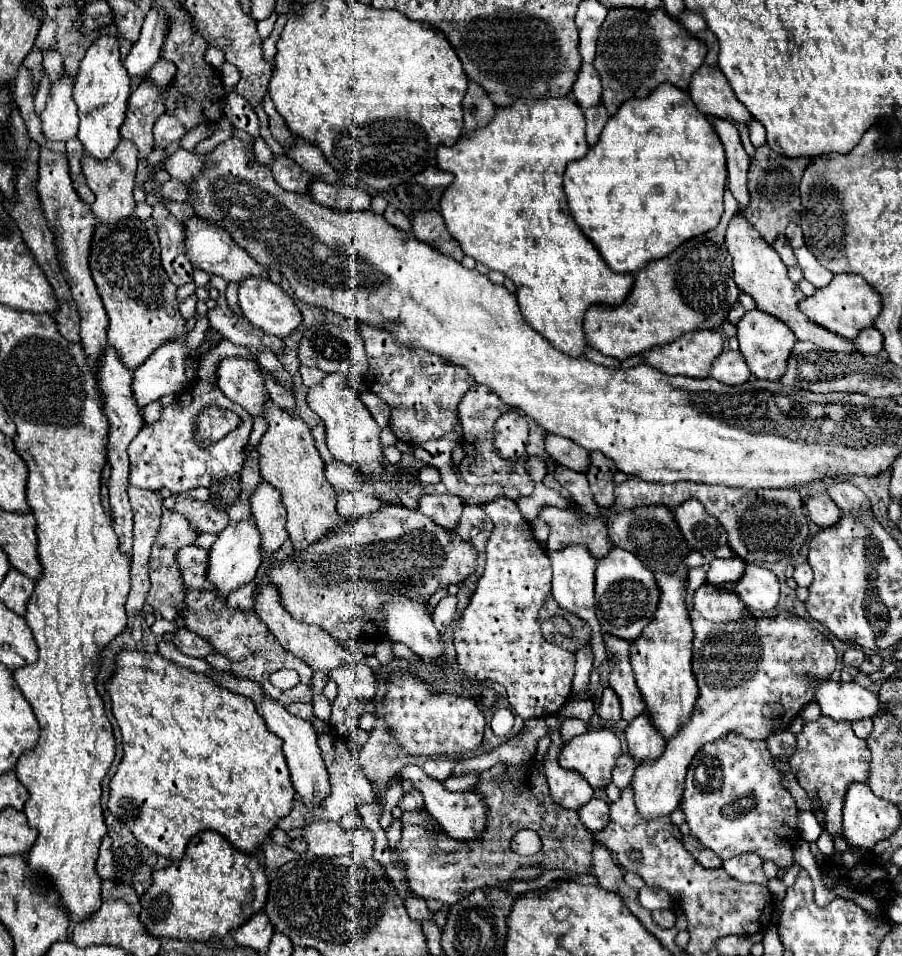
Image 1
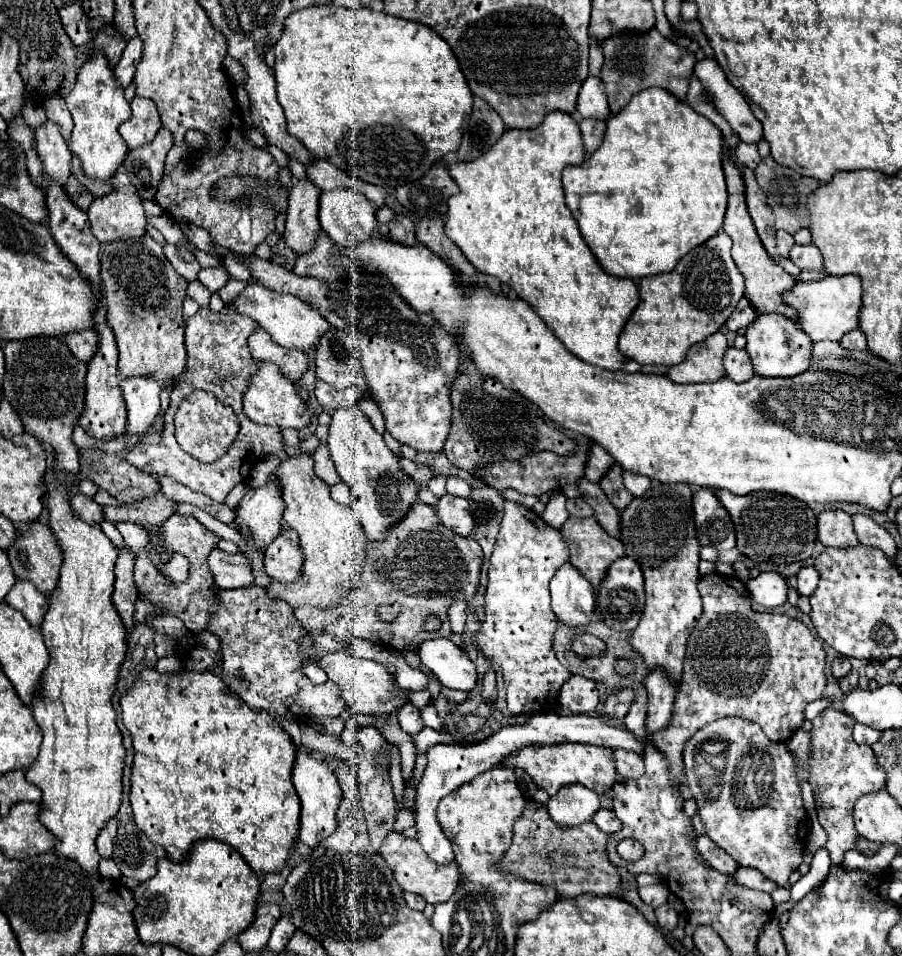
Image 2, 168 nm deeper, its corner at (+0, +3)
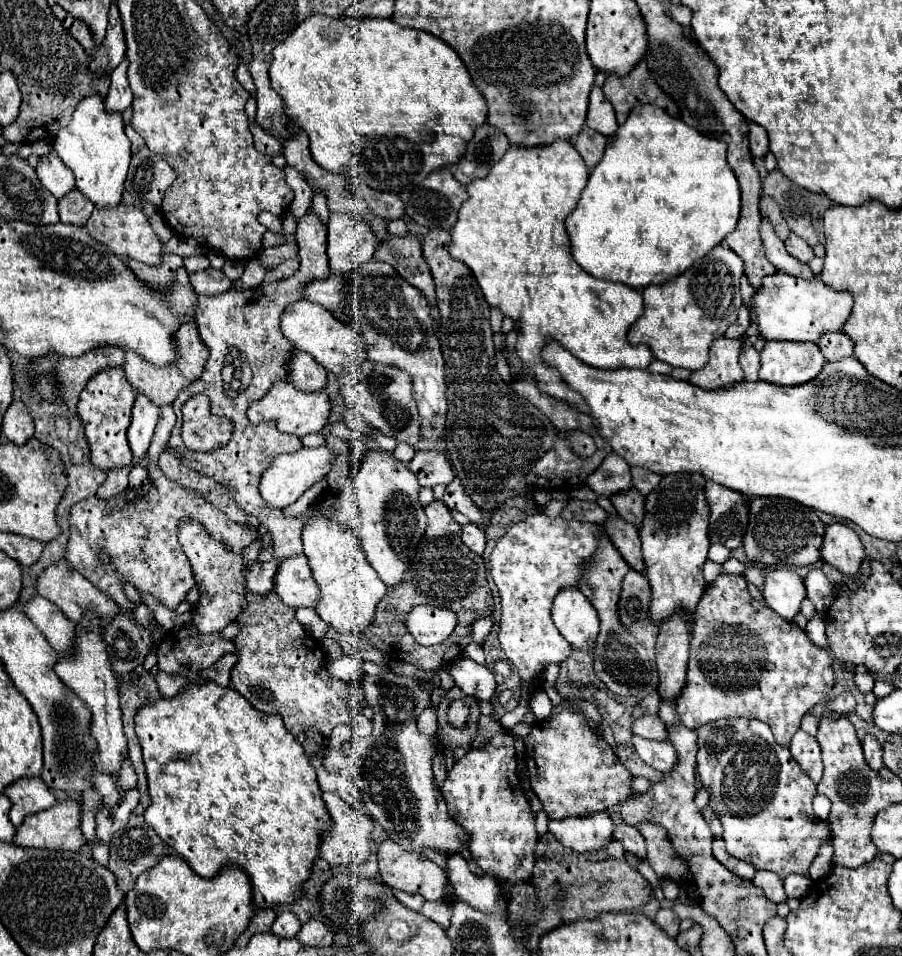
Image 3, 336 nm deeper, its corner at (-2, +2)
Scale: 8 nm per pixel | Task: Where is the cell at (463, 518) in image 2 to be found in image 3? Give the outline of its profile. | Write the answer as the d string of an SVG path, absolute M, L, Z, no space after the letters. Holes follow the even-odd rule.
M473 522L463 524L463 526L461 526L461 540L463 540L473 552L483 554L483 548L485 548L485 532L483 532L477 524L473 524Z

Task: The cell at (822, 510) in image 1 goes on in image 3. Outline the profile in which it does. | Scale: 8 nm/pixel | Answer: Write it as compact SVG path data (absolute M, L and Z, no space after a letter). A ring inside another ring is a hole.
M833 522L825 526L821 558L823 562L839 568L843 574L855 574L861 568L865 550L855 530L851 530L847 524Z

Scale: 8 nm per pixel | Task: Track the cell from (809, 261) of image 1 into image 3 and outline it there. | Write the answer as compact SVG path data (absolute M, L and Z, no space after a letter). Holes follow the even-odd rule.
M791 234L791 236L785 240L785 248L787 248L799 262L803 262L803 264L809 264L809 260L813 258L813 248L811 248L805 240L801 240L799 236L795 236L795 234Z

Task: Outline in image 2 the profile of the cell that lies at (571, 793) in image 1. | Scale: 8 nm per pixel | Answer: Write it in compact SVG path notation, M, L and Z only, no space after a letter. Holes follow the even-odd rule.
M567 785L549 799L549 817L561 827L577 827L589 823L599 809L599 795L581 785Z

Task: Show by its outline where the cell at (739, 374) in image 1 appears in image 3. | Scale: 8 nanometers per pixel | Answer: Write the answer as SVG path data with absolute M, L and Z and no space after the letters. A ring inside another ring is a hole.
M743 346L739 354L739 364L745 372L745 380L753 382L757 380L757 370L759 370L759 352L753 346Z

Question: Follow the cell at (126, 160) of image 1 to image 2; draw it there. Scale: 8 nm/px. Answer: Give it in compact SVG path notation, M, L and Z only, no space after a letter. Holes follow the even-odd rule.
M119 167L117 175L111 179L111 183L115 185L115 191L95 199L91 203L91 207L87 209L89 215L89 225L93 235L97 237L99 243L109 243L109 241L125 241L125 239L141 239L145 235L145 227L147 227L147 217L141 205L141 199L137 195L137 191L133 189L133 185L129 183L129 175L125 171L125 167Z

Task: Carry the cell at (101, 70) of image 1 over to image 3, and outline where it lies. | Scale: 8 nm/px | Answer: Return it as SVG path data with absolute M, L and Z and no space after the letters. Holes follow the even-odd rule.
M99 94L87 96L77 104L71 122L55 134L53 150L73 170L77 188L93 204L117 206L121 202L123 182L125 182L129 160L131 160L131 144L123 132L121 114L107 112L105 100Z

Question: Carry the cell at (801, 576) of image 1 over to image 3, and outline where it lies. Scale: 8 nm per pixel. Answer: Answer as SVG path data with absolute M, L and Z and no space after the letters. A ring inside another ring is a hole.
M821 568L809 570L803 582L807 588L807 598L813 602L817 612L825 612L833 602L833 584L827 580L823 570Z

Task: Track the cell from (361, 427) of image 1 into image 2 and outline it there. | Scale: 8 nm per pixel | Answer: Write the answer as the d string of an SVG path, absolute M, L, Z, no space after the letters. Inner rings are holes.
M345 407L331 411L331 425L329 425L329 451L335 463L337 473L349 485L353 495L353 509L355 515L365 531L367 541L381 541L383 535L403 521L405 513L417 499L419 485L401 469L399 459L393 451L385 445L383 437L373 429L369 419L359 407Z

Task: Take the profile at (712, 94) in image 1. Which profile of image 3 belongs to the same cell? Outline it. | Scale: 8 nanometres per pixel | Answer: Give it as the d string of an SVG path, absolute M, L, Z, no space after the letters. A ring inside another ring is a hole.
M749 120L749 148L753 156L765 156L769 150L769 138L763 126Z

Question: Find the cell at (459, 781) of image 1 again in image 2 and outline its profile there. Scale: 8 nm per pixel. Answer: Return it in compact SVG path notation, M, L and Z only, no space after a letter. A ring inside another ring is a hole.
M565 743L565 745L547 745L547 749L521 749L519 755L505 759L509 765L523 769L539 789L545 789L553 797L565 785L583 785L597 795L603 795L615 785L615 757L613 749L583 745L583 743Z

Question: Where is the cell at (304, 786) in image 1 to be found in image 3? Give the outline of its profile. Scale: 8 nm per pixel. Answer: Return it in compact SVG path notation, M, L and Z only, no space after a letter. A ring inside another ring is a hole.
M321 790L325 808L329 812L331 824L327 830L321 832L321 844L319 844L319 856L327 860L329 864L363 864L369 856L369 842L371 842L371 832L373 832L373 822L369 816L365 816L361 810L349 806L343 802L337 794Z

